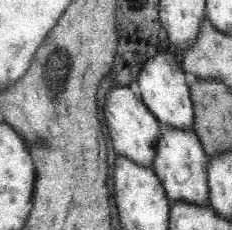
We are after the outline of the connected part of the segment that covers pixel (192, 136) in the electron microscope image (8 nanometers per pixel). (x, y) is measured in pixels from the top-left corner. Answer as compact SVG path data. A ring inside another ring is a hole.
M161 125L161 138L158 138L157 158L154 158L153 171L166 189L171 201L184 201L198 206L209 206L208 157L202 148L200 138L193 129L177 129Z

